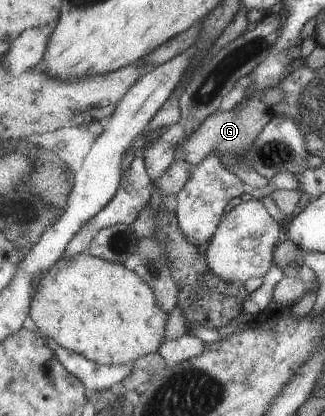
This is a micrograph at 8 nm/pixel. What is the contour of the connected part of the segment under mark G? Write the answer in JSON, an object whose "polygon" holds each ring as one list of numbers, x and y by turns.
{"polygon":[[258,91,258,93,252,93,248,99,243,98,237,106,234,106,232,110,228,111,216,111,186,141,179,142,177,144,177,158,191,163,193,167,196,167,199,163,202,163,212,151,218,151,222,161,226,164,226,167,238,175,244,184,247,184,253,188,264,188,270,183,270,179,264,177,254,167,250,167,248,163,240,161,240,151,248,151,250,147,254,147,254,141,258,139,258,135,264,131,264,128,274,119,275,113,272,112,272,106,270,107,264,101,264,91]]}

